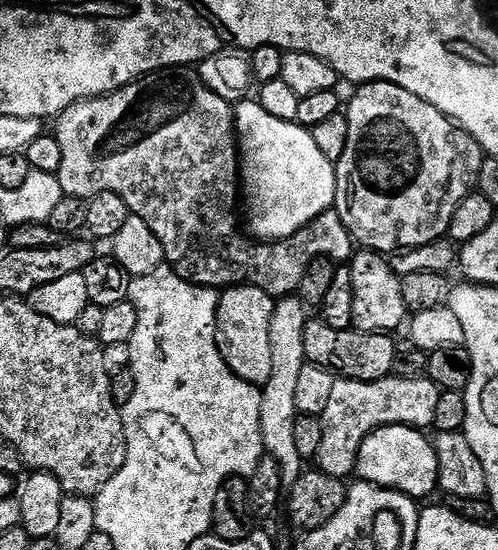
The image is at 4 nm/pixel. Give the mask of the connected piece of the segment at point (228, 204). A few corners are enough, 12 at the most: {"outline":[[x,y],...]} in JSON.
{"outline":[[166,70],[56,117],[65,196],[119,194],[165,264],[298,291],[348,262],[336,210],[239,223],[235,108]]}

